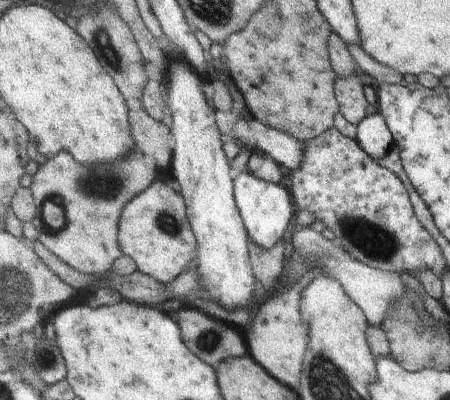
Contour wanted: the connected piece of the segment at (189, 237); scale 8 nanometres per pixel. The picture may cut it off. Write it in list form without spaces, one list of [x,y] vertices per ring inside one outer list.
[[[165,176],[155,181],[145,191],[136,195],[127,203],[119,222],[118,242],[124,251],[124,255],[135,260],[139,272],[154,277],[163,285],[174,282],[187,270],[191,261],[197,258],[198,241],[192,230],[186,200],[183,199],[182,194],[177,195],[171,187],[165,184]]]

